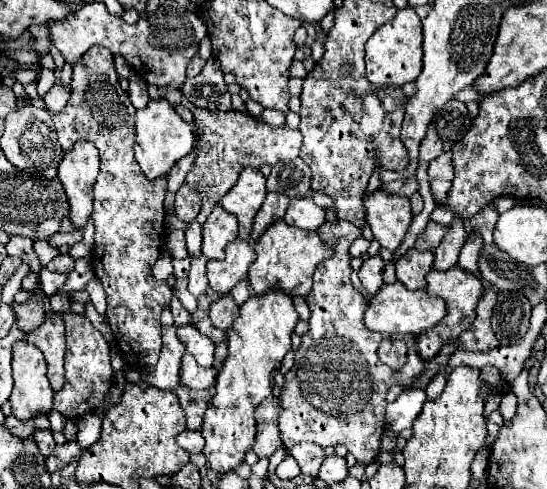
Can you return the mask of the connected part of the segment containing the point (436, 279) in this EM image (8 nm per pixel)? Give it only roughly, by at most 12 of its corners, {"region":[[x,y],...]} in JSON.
{"region":[[458,265],[432,269],[426,291],[448,305],[444,321],[414,337],[422,361],[474,323],[482,281]]}

